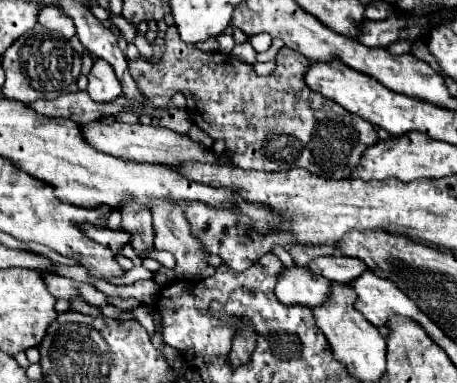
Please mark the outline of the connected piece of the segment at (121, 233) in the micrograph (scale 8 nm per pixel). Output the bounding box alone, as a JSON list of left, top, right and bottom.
[83,224,131,252]

